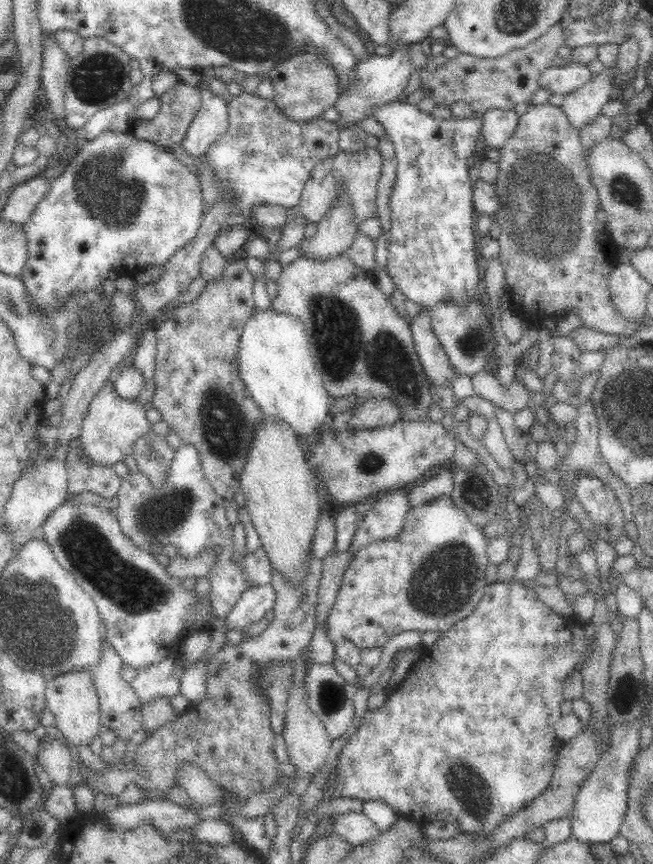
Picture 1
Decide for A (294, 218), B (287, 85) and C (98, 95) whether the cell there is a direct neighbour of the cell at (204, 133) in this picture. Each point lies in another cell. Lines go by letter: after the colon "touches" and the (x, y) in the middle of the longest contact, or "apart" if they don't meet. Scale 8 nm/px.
A: apart
B: apart
C: apart

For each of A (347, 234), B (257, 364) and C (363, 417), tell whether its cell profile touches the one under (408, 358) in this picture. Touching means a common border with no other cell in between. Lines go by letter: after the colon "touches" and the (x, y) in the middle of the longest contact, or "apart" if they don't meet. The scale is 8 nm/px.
A: touches (325, 261)
B: touches (308, 348)
C: touches (394, 401)

